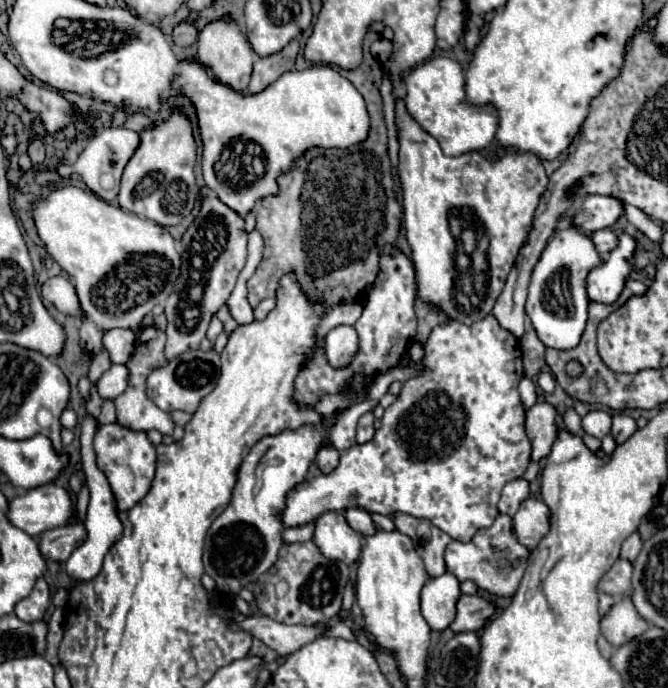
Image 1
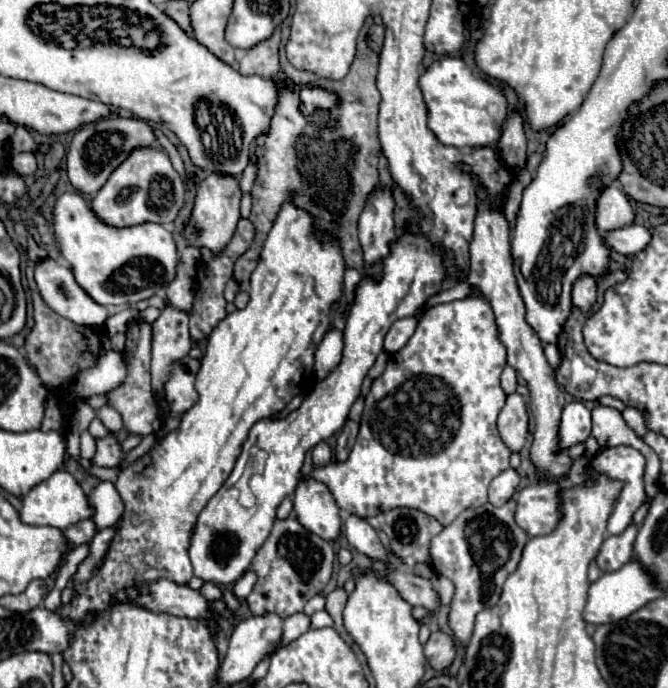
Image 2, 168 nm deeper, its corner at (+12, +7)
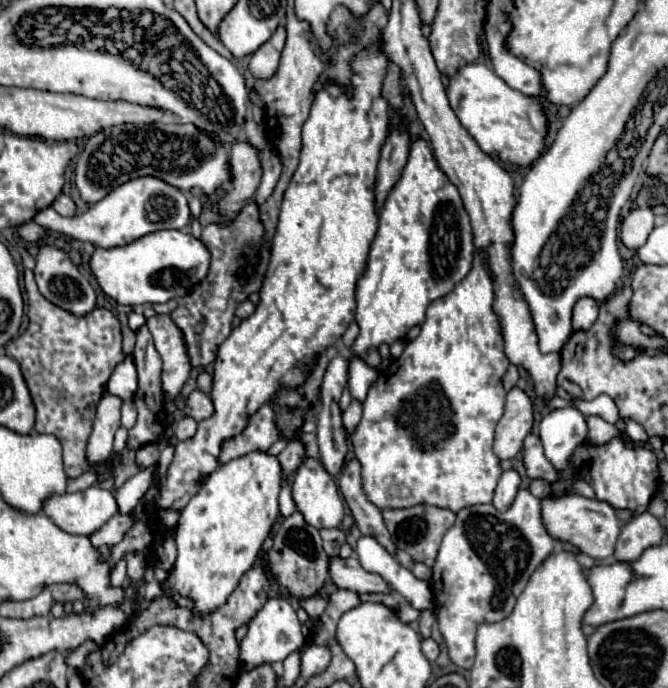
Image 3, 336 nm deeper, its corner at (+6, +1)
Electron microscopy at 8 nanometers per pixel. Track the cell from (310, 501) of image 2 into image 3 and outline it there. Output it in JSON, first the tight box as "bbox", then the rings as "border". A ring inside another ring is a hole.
{"bbox":[292,458,344,528],"border":[[[306,458],[298,466],[292,484],[292,496],[296,508],[304,520],[314,528],[340,526],[344,518],[342,498],[332,476],[324,470],[318,458]]]}

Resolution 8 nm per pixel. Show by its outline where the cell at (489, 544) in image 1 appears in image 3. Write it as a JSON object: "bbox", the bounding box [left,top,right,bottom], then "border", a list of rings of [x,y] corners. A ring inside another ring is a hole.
{"bbox":[430,490,554,668],"border":[[[520,490],[506,512],[498,512],[492,504],[476,504],[456,514],[454,526],[442,538],[430,578],[438,630],[454,664],[472,668],[476,628],[504,620],[514,610],[530,576],[554,550],[554,540],[542,528],[540,500],[528,490]]]}

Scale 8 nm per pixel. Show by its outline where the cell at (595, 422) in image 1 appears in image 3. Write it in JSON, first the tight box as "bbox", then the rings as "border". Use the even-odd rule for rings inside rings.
{"bbox":[540,406,588,496],"border":[[[572,406],[552,410],[542,418],[540,440],[544,444],[544,454],[562,474],[562,480],[558,480],[552,486],[552,492],[556,492],[556,496],[570,488],[572,484],[570,456],[576,450],[576,446],[580,446],[586,440],[586,436],[588,436],[586,418]]]}

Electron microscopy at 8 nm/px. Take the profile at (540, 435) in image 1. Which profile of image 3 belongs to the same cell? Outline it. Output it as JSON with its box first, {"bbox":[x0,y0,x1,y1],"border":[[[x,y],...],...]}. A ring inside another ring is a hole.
{"bbox":[494,386,532,460],"border":[[[514,386],[506,396],[506,412],[500,420],[500,428],[496,428],[494,454],[500,460],[514,458],[522,450],[526,434],[530,434],[532,422],[532,402],[518,386]]]}

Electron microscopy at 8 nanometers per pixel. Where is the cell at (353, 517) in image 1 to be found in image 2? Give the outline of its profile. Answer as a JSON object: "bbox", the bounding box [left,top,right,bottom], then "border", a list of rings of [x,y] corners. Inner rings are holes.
{"bbox":[344,514,386,560],"border":[[[350,514],[344,522],[344,532],[348,542],[362,554],[374,558],[374,560],[386,560],[386,550],[380,544],[380,538],[376,530],[360,516]]]}

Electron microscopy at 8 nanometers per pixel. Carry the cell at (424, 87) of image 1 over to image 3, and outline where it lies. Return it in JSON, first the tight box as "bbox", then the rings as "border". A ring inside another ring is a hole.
{"bbox":[446,62,548,166],"border":[[[478,62],[466,64],[450,78],[446,94],[462,126],[490,158],[516,166],[530,166],[544,152],[548,118],[540,98],[526,98],[518,90],[512,90],[488,66]]]}

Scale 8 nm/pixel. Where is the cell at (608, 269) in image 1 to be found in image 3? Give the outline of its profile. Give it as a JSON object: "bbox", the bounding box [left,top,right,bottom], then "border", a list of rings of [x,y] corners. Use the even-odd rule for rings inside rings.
{"bbox":[572,298,598,328],"border":[[[580,298],[572,310],[572,328],[590,328],[598,318],[598,306],[592,298]]]}

